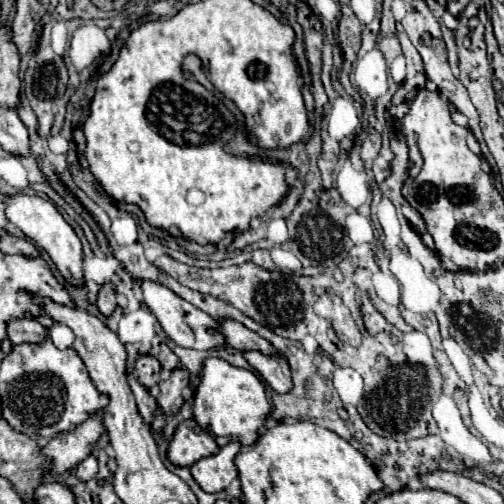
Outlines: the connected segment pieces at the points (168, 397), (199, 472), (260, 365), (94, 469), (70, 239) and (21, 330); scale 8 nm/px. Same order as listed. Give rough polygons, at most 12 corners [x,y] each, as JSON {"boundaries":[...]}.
{"boundaries":[[[176,368],[158,384],[156,402],[168,416],[184,404],[190,382],[186,368]],[[238,442],[190,466],[204,492],[222,492],[238,476]],[[258,350],[244,358],[276,390],[292,390],[288,362],[280,354],[268,356]],[[88,456],[76,466],[82,482],[98,474],[96,456]],[[12,194],[6,218],[46,250],[70,284],[84,282],[82,244],[42,196]],[[32,318],[10,320],[8,340],[44,340],[46,328]]]}

